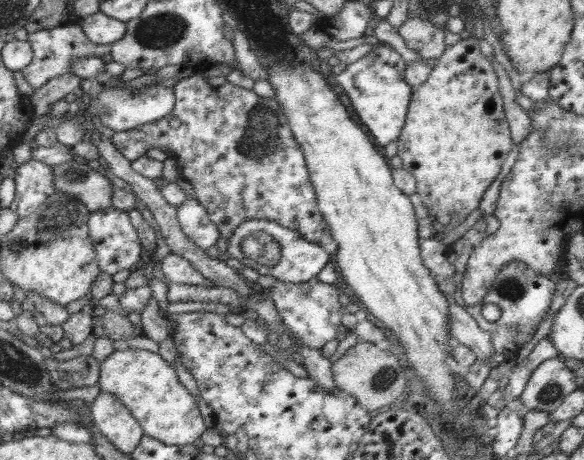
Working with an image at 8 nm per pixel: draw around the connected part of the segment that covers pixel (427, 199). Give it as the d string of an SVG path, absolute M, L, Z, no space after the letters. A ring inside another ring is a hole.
M474 36L447 46L437 64L431 66L427 80L411 92L406 119L396 140L397 154L402 158L403 168L416 179L416 193L427 207L431 226L439 236L461 224L477 209L483 194L499 176L514 144L504 107L493 65L481 54Z

